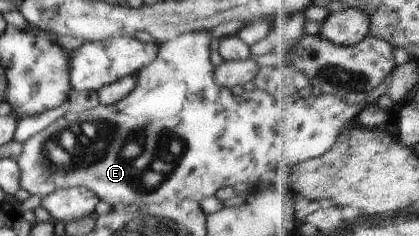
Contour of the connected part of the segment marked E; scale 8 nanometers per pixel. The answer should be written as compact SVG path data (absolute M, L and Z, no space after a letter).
M209 29L192 30L192 32L186 32L177 38L160 43L154 60L148 66L144 66L138 72L134 72L137 83L128 96L114 104L108 104L108 106L99 104L96 108L91 108L90 110L71 109L64 116L60 116L58 120L52 122L50 126L44 128L39 134L28 138L26 142L21 144L22 151L16 158L20 168L20 188L29 192L30 195L37 195L44 199L48 194L59 189L83 187L94 192L99 201L104 201L106 204L112 205L112 207L120 204L155 206L165 201L182 201L185 199L200 203L204 198L216 194L220 188L234 187L235 184L240 183L251 184L253 191L258 186L266 183L271 175L275 175L280 171L288 172L290 169L296 168L300 163L306 163L307 160L324 156L328 151L331 151L332 148L335 148L336 142L343 135L343 132L350 129L349 123L354 118L359 117L366 108L362 104L350 104L346 98L342 98L338 94L309 95L308 93L300 94L284 90L274 91L268 85L265 85L263 81L256 83L254 86L248 86L240 96L234 96L230 89L216 84L216 80L214 80L215 67L210 62L211 40L212 36Z

